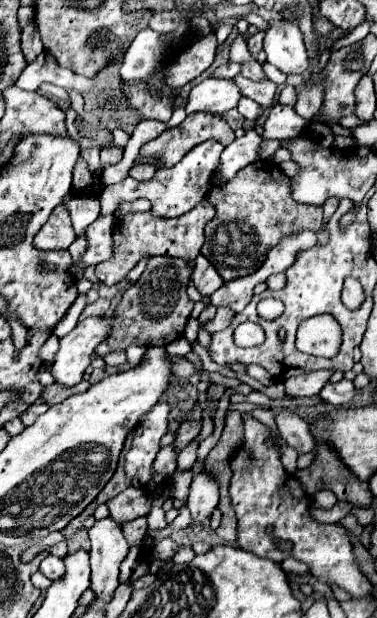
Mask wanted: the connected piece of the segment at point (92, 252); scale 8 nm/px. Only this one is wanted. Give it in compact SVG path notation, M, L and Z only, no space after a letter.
M114 215L100 217L88 226L86 235L88 247L82 256L82 267L98 265L100 261L108 261L112 257L112 227L114 227Z

